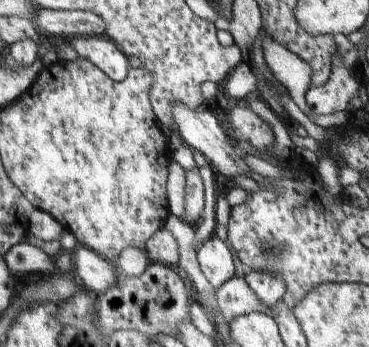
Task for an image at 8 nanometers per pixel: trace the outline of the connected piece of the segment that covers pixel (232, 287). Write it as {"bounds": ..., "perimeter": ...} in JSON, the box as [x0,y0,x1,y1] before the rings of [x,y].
{"bounds":[215,277,266,322],"perimeter":[[[245,277],[230,278],[216,289],[215,297],[225,322],[233,322],[243,314],[264,311],[266,307],[266,304],[251,290]]]}

